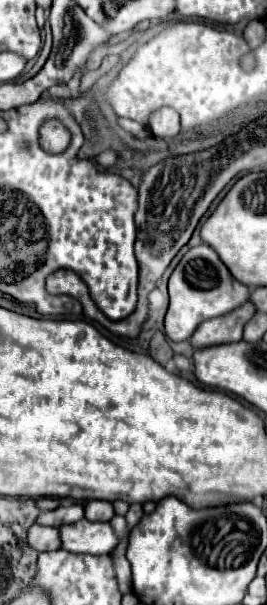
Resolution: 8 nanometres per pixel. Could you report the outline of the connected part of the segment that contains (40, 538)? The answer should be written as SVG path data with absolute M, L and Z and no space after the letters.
M34 524L28 532L28 544L32 548L36 548L38 552L46 552L46 550L60 550L62 548L62 540L58 534L58 528L50 528L50 526L40 526Z

